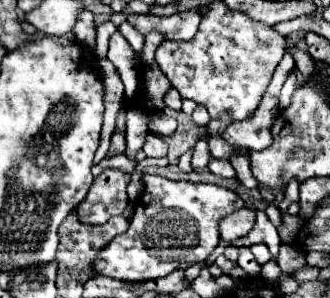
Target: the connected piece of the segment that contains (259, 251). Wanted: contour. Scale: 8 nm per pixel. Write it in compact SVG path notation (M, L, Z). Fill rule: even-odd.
M255 243L255 245L251 245L249 247L251 249L251 253L255 255L255 259L259 261L259 263L267 263L267 261L271 261L273 257L271 257L271 253L269 253L269 247L263 243L263 245L259 245L259 243Z

